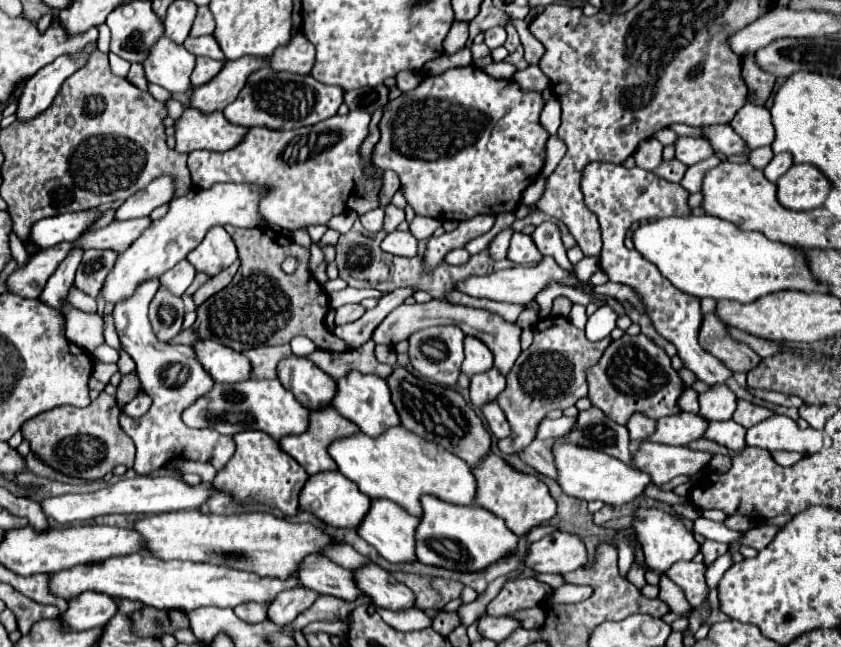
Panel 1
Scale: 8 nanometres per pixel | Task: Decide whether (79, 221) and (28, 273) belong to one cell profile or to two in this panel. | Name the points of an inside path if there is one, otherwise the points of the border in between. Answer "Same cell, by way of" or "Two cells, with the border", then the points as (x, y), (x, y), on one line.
Two cells, with the border (36, 249), (52, 248), (53, 246), (57, 246), (57, 244), (66, 241), (76, 242)

